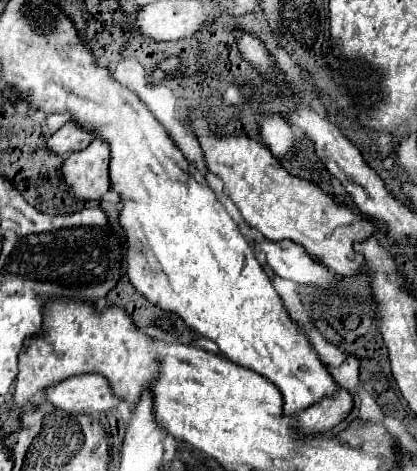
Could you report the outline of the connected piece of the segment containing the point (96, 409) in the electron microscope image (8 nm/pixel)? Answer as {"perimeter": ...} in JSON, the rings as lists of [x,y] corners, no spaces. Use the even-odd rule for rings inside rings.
{"perimeter":[[[99,373],[75,375],[49,389],[47,401],[67,413],[97,415],[119,405],[119,397],[109,387],[109,381]]]}

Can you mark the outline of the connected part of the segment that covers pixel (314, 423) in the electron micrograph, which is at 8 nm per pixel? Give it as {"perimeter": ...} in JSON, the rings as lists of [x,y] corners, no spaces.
{"perimeter":[[[339,389],[333,397],[325,397],[319,403],[297,413],[297,429],[299,433],[325,433],[339,425],[351,413],[355,401],[353,393],[347,389]]]}

